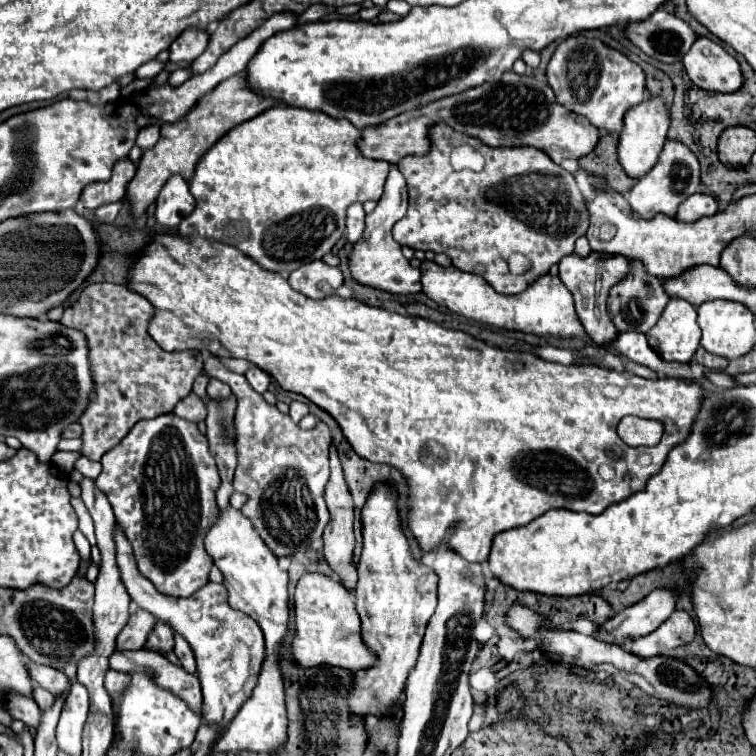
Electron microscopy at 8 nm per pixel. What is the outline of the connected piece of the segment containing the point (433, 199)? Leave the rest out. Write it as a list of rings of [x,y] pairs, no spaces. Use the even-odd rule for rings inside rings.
[[[443,122],[431,130],[429,138],[431,138],[429,154],[405,156],[403,160],[397,162],[409,188],[407,214],[393,226],[393,238],[401,246],[409,246],[423,252],[427,250],[445,252],[453,260],[453,266],[457,266],[463,272],[483,276],[497,292],[519,294],[525,288],[529,288],[537,278],[545,276],[549,268],[557,264],[565,254],[571,254],[575,240],[587,232],[589,214],[585,210],[585,200],[573,180],[573,174],[557,166],[541,150],[529,146],[491,148],[477,142],[477,138],[465,138],[465,134],[449,130],[449,126],[445,126]],[[457,140],[469,140],[469,144],[483,154],[485,168],[481,172],[453,170],[449,154],[455,148]],[[511,254],[525,254],[531,260],[531,268],[519,276],[511,274],[507,266]]]

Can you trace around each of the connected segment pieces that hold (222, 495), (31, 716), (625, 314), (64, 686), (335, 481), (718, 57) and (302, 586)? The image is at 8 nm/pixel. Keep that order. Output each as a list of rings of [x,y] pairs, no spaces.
[[[231,394],[229,398],[217,402],[207,402],[207,438],[209,450],[217,462],[221,474],[221,486],[217,490],[217,506],[219,510],[229,510],[229,498],[233,494],[233,470],[237,466],[237,456],[233,450],[233,414],[235,414],[237,398]]]
[[[17,694],[17,698],[13,698],[13,702],[9,702],[7,712],[13,714],[13,718],[23,720],[27,728],[39,726],[41,710],[39,710],[37,702],[33,702],[33,698],[21,698],[21,694]]]
[[[631,260],[631,262],[633,262],[633,270],[629,272],[629,278],[623,278],[621,284],[611,288],[609,300],[607,300],[607,310],[619,332],[637,330],[637,332],[647,334],[653,328],[653,324],[657,324],[657,320],[661,318],[661,312],[665,310],[669,296],[665,294],[663,286],[661,286],[661,278],[651,276],[641,266],[641,262],[637,262],[637,260]]]
[[[29,662],[29,674],[39,686],[49,690],[53,696],[67,696],[69,694],[69,678],[61,670]]]
[[[331,444],[329,448],[329,462],[331,462],[331,476],[329,476],[329,482],[327,482],[327,488],[325,488],[325,502],[327,502],[327,508],[331,512],[331,520],[323,532],[323,554],[329,562],[329,566],[339,574],[341,582],[347,586],[347,588],[353,588],[355,586],[355,580],[357,580],[357,572],[355,572],[355,566],[351,562],[351,556],[353,556],[353,548],[355,548],[355,538],[353,538],[353,496],[349,492],[349,486],[345,482],[345,476],[343,476],[343,468],[341,468],[341,462],[339,462],[339,454],[337,454],[337,446]]]
[[[709,38],[693,42],[691,50],[683,56],[683,66],[693,84],[703,90],[735,92],[743,84],[739,62]]]
[[[303,574],[299,578],[295,588],[295,630],[297,636],[293,640],[293,660],[301,668],[329,664],[347,668],[351,672],[365,672],[377,662],[375,652],[369,650],[361,636],[355,594],[325,574]]]

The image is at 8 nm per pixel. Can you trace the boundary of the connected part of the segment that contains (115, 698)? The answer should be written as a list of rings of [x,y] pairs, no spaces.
[[[107,670],[105,674],[105,688],[111,696],[111,702],[113,702],[113,712],[115,712],[115,720],[117,720],[117,710],[119,710],[119,704],[121,704],[121,698],[127,690],[127,686],[131,684],[131,676],[125,674],[125,672],[117,672],[117,670]]]

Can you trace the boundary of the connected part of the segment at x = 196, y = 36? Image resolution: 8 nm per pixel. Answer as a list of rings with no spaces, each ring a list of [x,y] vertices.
[[[185,30],[185,34],[181,34],[177,42],[173,42],[173,46],[169,48],[169,60],[171,62],[191,62],[193,58],[203,54],[207,42],[209,42],[209,32]]]

